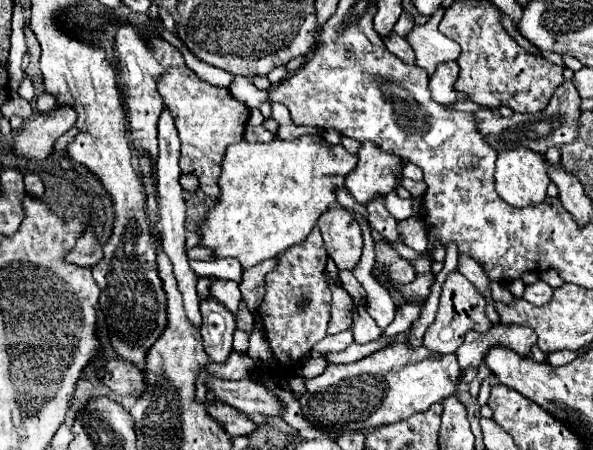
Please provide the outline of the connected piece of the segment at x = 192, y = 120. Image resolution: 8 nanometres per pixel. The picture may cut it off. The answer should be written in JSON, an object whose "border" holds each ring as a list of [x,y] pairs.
{"border":[[[156,38],[156,40],[152,40],[152,48],[156,52],[158,62],[164,68],[170,68],[170,72],[164,78],[160,78],[158,92],[164,98],[166,108],[172,112],[174,124],[180,134],[182,174],[194,174],[200,180],[202,192],[206,196],[216,198],[216,196],[220,196],[218,178],[220,178],[220,162],[222,162],[224,150],[230,144],[240,142],[244,138],[244,128],[250,118],[250,110],[246,104],[240,104],[228,92],[228,88],[212,86],[206,80],[202,80],[196,72],[192,72],[186,66],[182,54],[170,42]]]}

